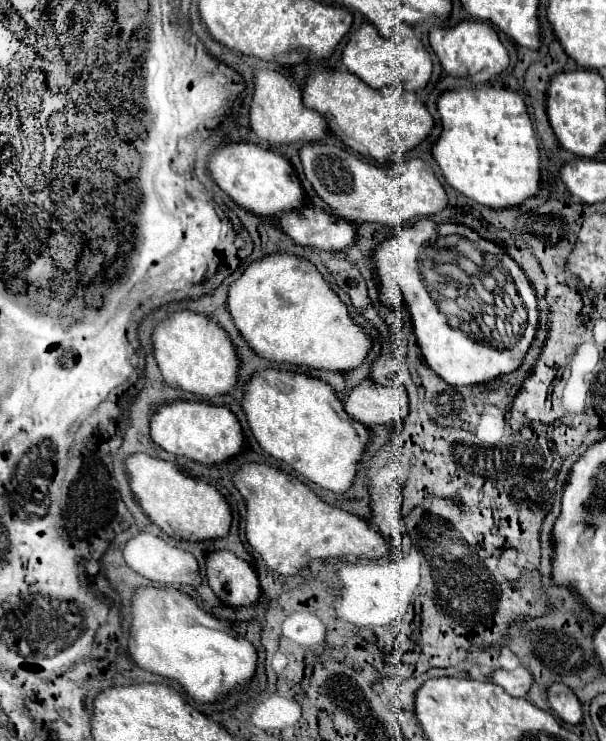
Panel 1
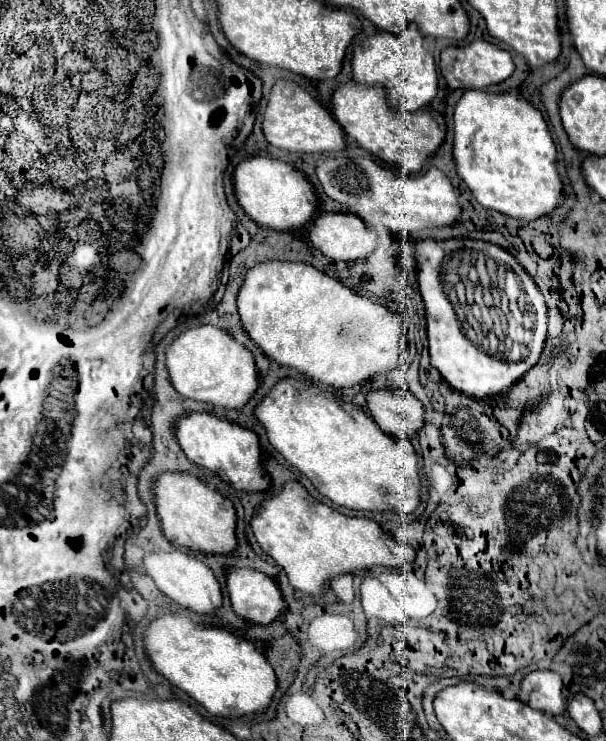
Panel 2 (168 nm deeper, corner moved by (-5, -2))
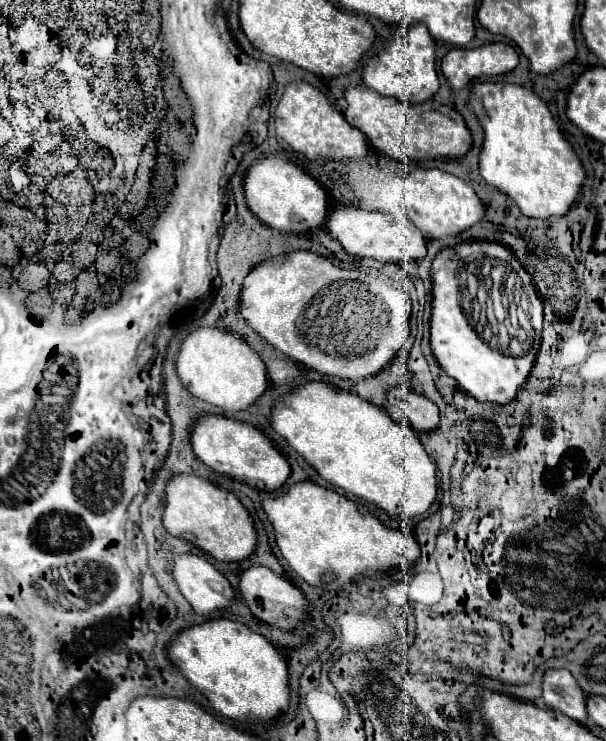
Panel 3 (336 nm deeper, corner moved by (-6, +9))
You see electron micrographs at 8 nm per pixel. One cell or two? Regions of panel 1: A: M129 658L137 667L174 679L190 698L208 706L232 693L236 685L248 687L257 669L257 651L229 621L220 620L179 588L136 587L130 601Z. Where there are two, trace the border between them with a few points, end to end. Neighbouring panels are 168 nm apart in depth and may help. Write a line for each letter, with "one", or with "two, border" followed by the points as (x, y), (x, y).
A: one

